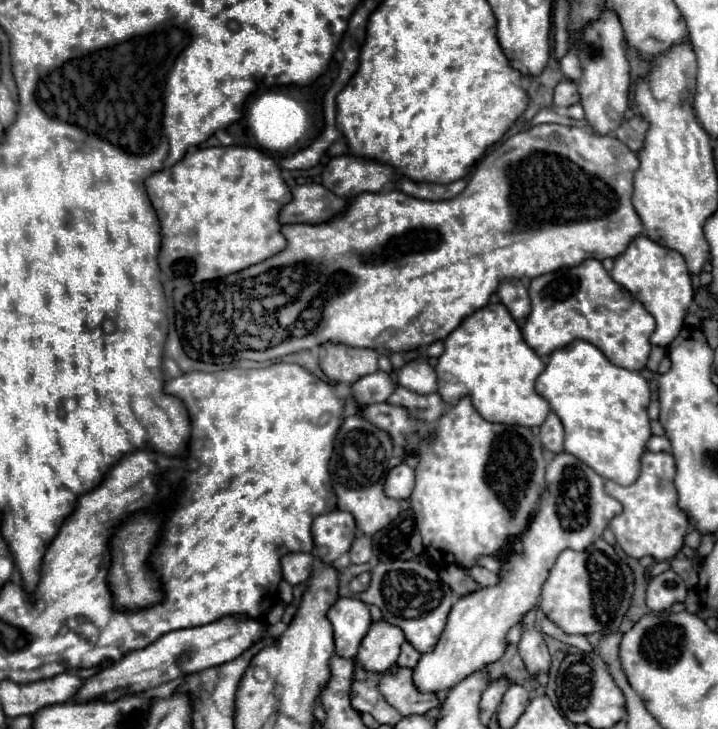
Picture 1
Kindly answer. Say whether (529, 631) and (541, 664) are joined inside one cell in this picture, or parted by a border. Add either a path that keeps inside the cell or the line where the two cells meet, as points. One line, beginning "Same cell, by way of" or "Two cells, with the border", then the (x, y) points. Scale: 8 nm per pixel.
Same cell, by way of (531, 648)

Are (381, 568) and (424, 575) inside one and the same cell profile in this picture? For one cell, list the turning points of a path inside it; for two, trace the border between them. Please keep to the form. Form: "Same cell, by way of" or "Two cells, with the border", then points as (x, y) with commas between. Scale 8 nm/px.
Same cell, by way of (392, 567)

